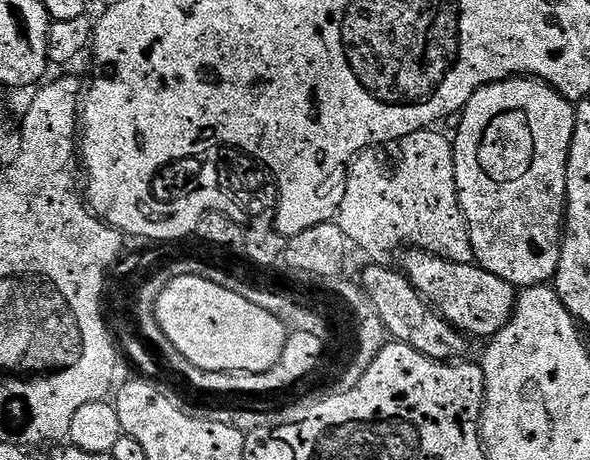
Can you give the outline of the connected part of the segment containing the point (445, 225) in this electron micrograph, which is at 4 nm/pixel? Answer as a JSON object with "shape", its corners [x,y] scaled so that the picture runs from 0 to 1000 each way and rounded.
{"shape":[[[742,283],[697,287],[680,307],[681,350],[676,352],[675,367],[668,376],[647,367],[639,328],[634,326],[610,330],[592,350],[569,485],[580,496],[586,517],[598,522],[620,546],[629,567],[646,567],[651,561],[646,557],[654,557],[659,548],[673,550],[683,535],[700,535],[719,548],[729,548],[734,557],[771,565],[775,574],[805,572],[790,467],[783,463],[776,437],[769,317],[758,298],[754,304],[746,289],[736,285]]]}

